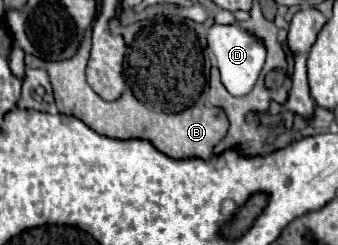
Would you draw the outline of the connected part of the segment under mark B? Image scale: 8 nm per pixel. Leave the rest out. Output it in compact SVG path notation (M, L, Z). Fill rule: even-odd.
M87 31L77 55L67 61L47 63L41 59L33 59L33 67L47 69L51 85L53 85L55 105L61 113L81 119L85 125L89 125L93 131L97 131L99 135L105 135L105 137L147 139L161 153L165 153L167 157L173 157L173 159L197 157L197 159L207 161L213 157L213 147L227 135L227 129L229 129L229 121L227 121L227 115L223 109L207 107L203 103L203 99L199 97L195 101L195 105L191 105L189 109L183 109L177 115L157 113L157 111L151 111L151 107L145 105L143 101L137 101L129 83L127 83L127 89L119 101L103 101L99 95L95 95L95 91L85 81L85 65L89 59L89 49L91 49L91 31Z

